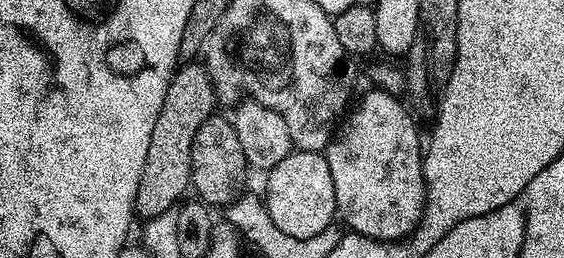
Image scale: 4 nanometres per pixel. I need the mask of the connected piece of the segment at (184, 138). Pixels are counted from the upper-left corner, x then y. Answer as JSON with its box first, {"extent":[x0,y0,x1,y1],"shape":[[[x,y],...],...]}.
{"extent":[134,61,215,216],"shape":[[[198,61],[179,66],[168,85],[168,93],[164,93],[164,103],[160,105],[152,137],[148,137],[148,157],[144,161],[144,173],[140,173],[140,189],[136,189],[134,202],[139,216],[163,215],[183,198],[181,195],[186,190],[191,190],[192,141],[200,125],[215,114],[214,107],[214,83],[208,77],[205,66]]]}

